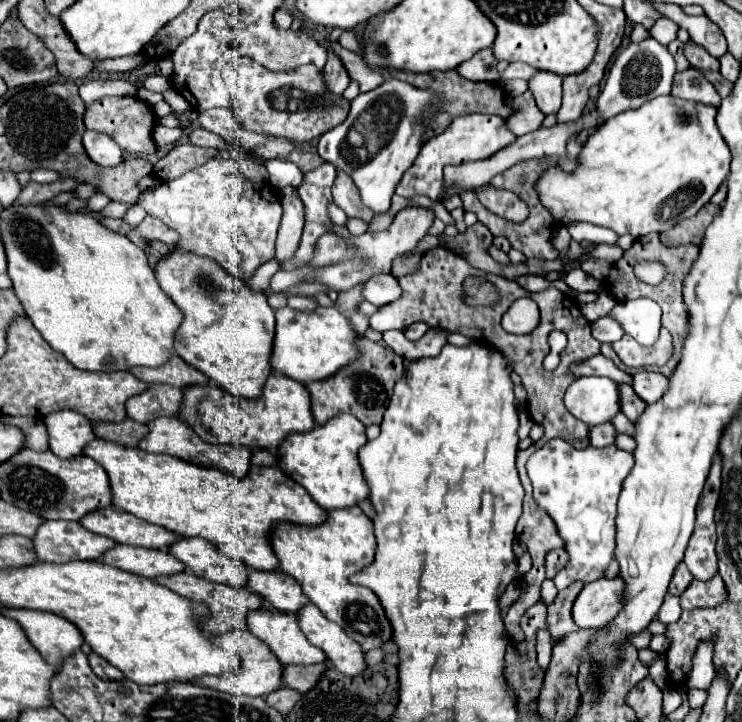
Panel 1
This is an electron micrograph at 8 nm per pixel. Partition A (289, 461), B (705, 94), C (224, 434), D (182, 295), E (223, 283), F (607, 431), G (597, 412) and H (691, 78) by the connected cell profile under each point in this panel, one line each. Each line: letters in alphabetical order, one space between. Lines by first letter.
A
B H
C
D E
F
G

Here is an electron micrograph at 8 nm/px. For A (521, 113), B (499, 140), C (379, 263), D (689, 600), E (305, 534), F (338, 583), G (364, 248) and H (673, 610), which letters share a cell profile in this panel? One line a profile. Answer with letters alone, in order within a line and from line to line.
A
B
C G
D
E F
H

